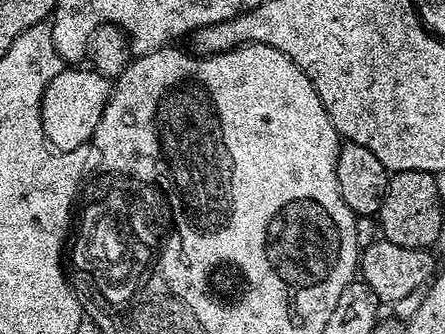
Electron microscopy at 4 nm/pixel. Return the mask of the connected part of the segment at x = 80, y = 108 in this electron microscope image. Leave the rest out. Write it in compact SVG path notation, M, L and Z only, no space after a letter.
M69 65L47 85L41 102L43 133L55 151L74 151L92 140L109 100L111 83L101 72L85 65Z

